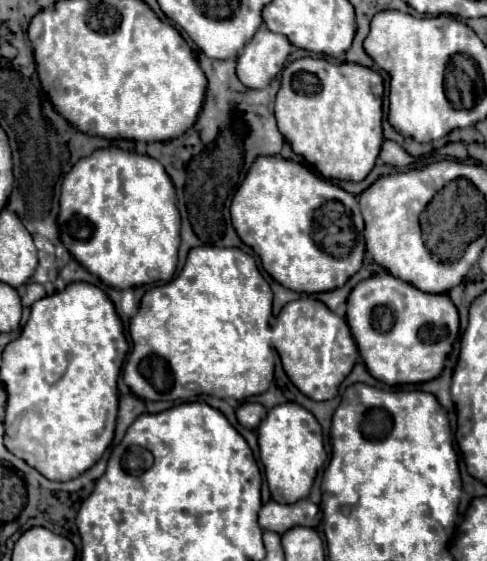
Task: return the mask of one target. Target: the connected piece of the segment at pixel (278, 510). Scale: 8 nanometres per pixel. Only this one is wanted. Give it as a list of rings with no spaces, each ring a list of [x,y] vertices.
[[[308,498],[298,500],[294,504],[278,504],[274,500],[266,502],[258,514],[258,522],[264,530],[272,530],[284,534],[294,526],[318,526],[320,508],[312,504]]]

